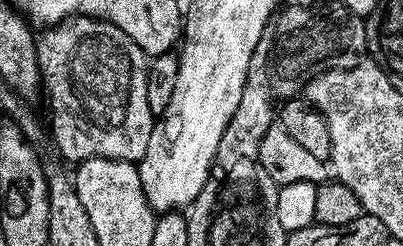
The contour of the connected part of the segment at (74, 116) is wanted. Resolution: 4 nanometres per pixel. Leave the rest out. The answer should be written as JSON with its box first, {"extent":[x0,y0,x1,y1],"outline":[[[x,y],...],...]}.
{"extent":[36,16,154,164],"outline":[[[77,16],[68,19],[67,22],[59,22],[57,26],[47,27],[37,37],[36,59],[38,60],[38,68],[40,69],[43,93],[45,95],[48,93],[48,114],[52,117],[50,138],[56,141],[57,151],[55,150],[55,153],[68,164],[79,164],[91,158],[109,158],[110,160],[126,160],[127,162],[139,163],[140,158],[146,152],[146,144],[150,144],[150,136],[152,135],[154,125],[154,115],[146,96],[149,59],[146,57],[144,49],[138,44],[134,44],[134,40],[130,40],[126,36],[126,32],[122,32],[122,28],[118,28],[113,22],[109,22],[103,18]]]}

